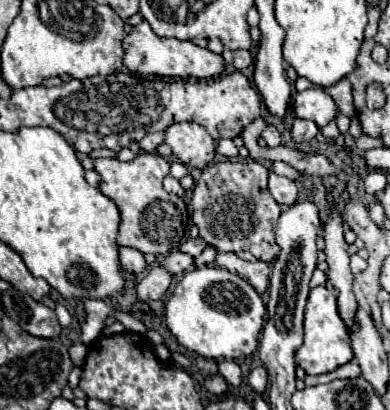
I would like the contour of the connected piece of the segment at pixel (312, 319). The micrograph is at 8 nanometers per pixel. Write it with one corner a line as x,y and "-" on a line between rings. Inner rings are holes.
314,287
304,309
304,343
296,349
296,365
300,365
308,375
322,375
348,363
352,357
354,353
350,347
348,329
338,315
334,291
326,287

